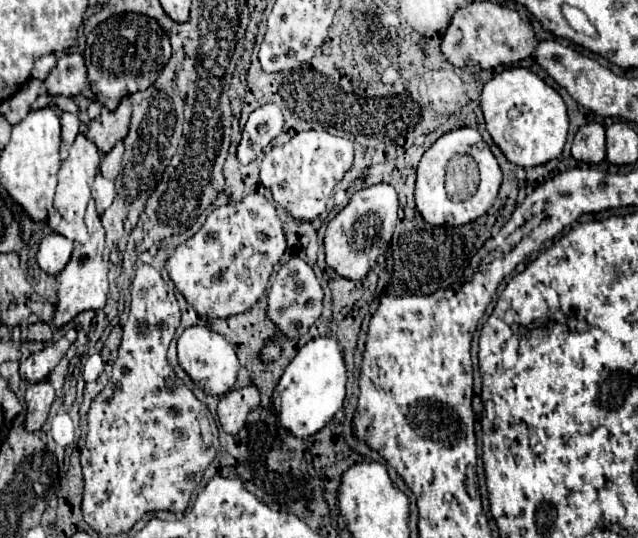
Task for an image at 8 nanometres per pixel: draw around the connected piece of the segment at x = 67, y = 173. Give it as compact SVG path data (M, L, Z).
M79 134L75 138L75 144L69 150L69 158L61 164L61 170L57 174L59 184L57 184L57 192L55 192L55 202L53 202L53 210L49 212L47 224L53 228L53 232L69 238L75 244L85 244L89 240L83 216L85 216L85 208L87 202L91 198L91 184L93 178L97 174L99 168L99 150L93 142L89 142L83 134Z

